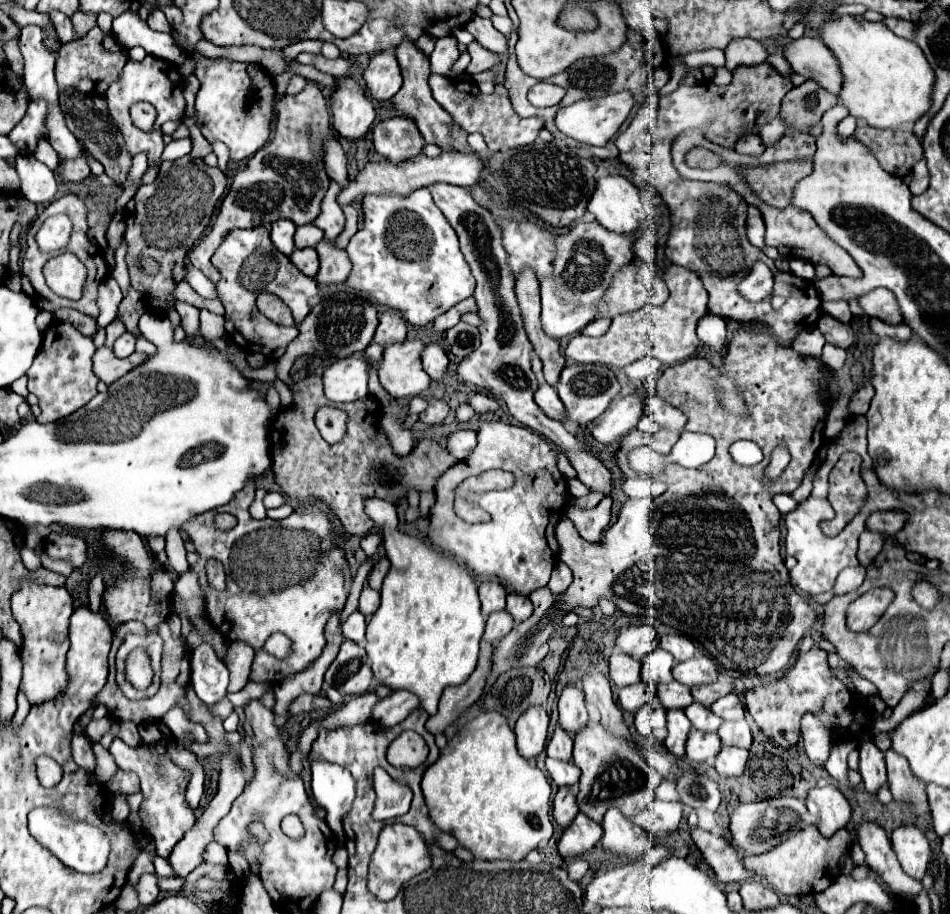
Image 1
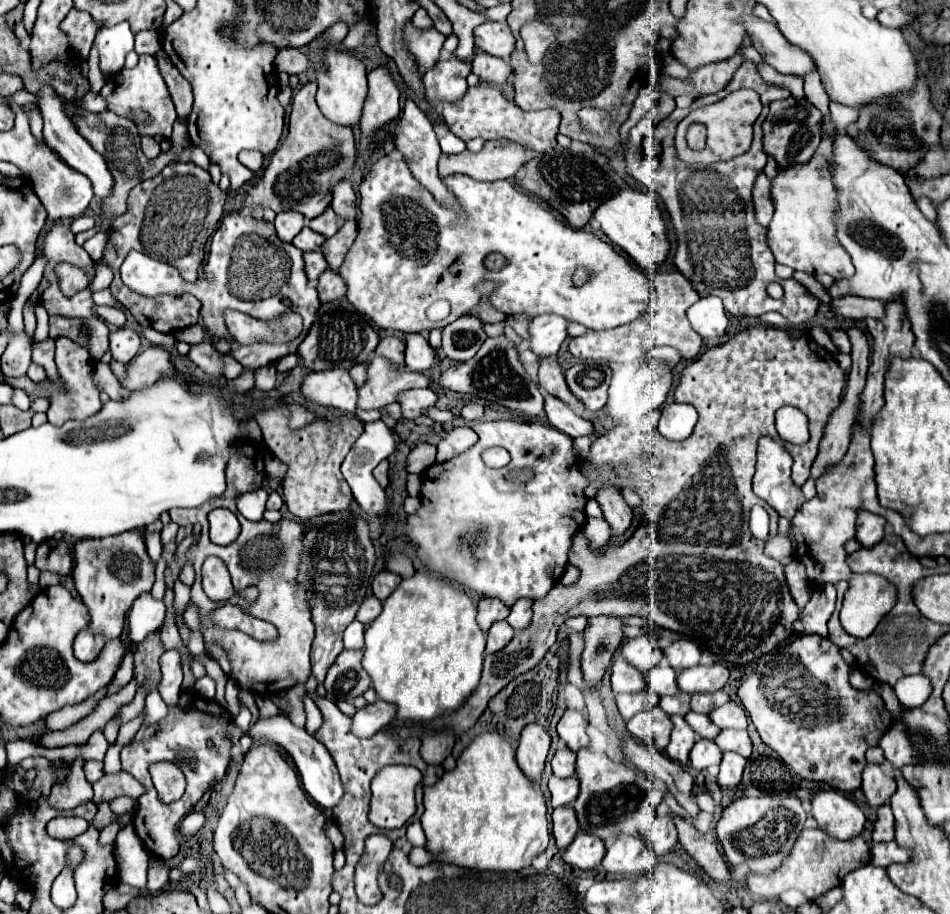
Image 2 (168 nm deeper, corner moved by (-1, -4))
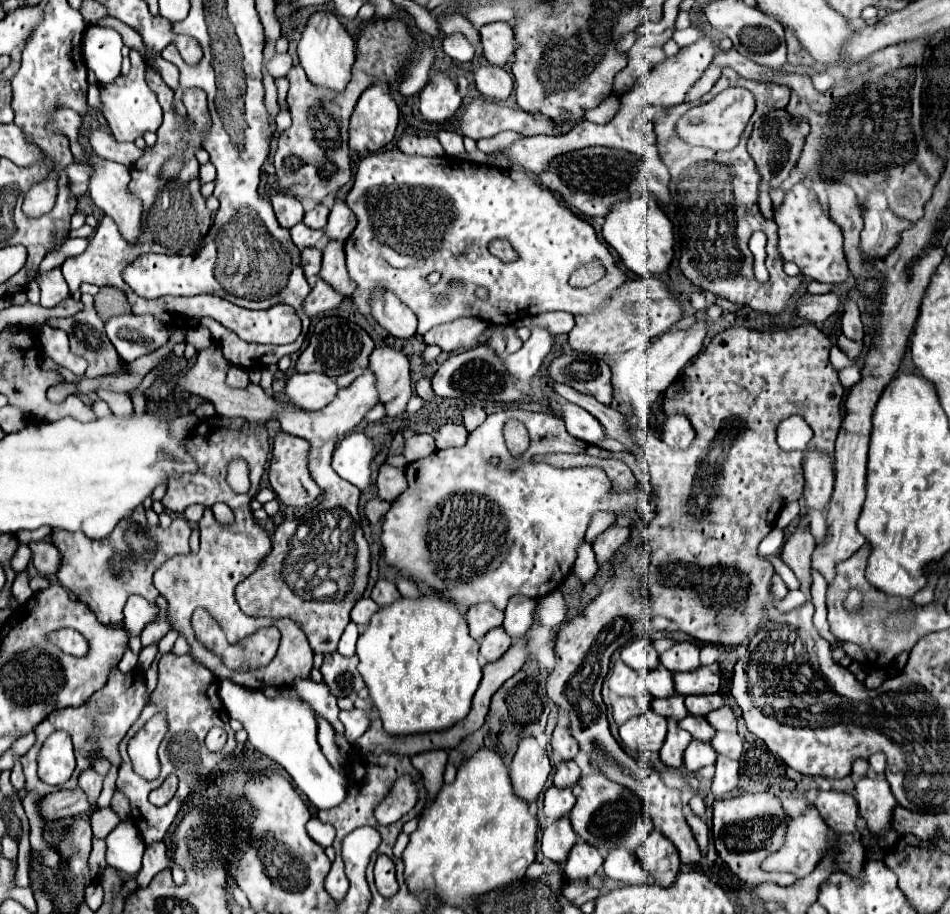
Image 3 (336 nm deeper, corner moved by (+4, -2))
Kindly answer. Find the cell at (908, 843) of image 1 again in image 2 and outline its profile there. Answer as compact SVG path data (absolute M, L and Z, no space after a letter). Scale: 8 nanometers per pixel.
M894 840L892 842L876 842L872 846L872 864L878 866L890 866L892 862L908 862L910 860L910 852L906 852L906 848L900 848Z

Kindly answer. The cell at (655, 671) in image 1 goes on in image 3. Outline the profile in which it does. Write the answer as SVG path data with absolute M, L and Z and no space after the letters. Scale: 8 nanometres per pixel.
M659 666L657 670L649 670L649 672L643 672L643 678L645 678L645 684L647 684L647 690L655 696L655 698L671 698L675 694L675 688L673 688L673 674Z

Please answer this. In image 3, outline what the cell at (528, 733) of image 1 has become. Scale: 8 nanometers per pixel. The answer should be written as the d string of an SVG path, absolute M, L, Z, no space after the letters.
M533 736L521 738L519 748L509 766L515 794L527 802L535 800L541 794L549 772L551 764L545 748L541 748Z

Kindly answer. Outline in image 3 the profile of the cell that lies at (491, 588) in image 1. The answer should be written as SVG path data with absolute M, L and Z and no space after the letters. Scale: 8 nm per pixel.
M481 602L469 608L467 612L467 624L469 624L469 632L473 638L481 638L483 634L487 634L491 628L501 626L503 624L503 612L497 610L493 604L489 602Z

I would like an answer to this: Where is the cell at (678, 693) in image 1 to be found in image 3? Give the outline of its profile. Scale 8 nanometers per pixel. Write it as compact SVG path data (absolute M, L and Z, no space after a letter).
M677 694L673 698L665 698L665 700L653 700L653 710L665 718L685 718L687 716L687 710L685 710L685 704L683 704L685 696Z

